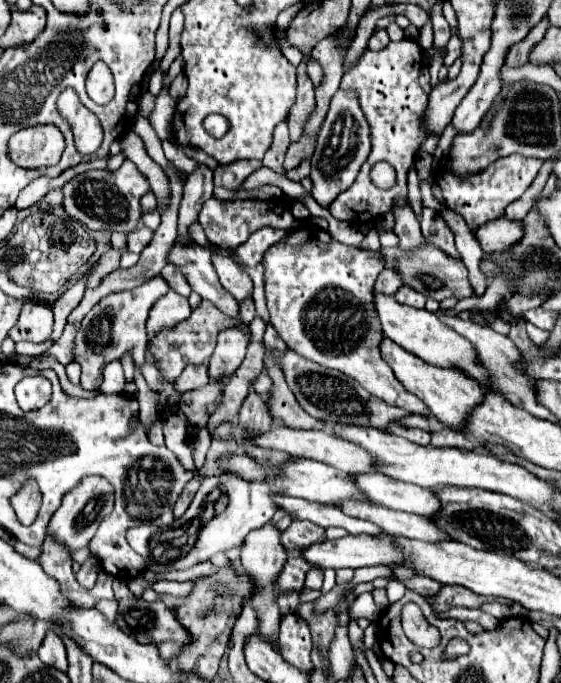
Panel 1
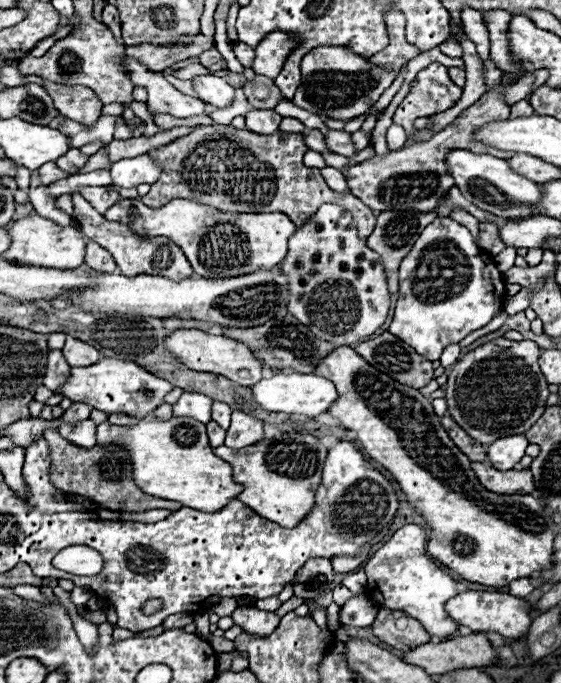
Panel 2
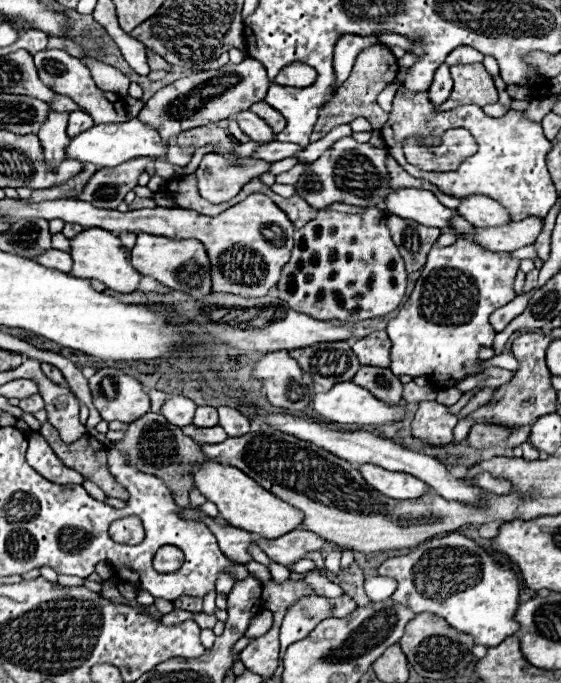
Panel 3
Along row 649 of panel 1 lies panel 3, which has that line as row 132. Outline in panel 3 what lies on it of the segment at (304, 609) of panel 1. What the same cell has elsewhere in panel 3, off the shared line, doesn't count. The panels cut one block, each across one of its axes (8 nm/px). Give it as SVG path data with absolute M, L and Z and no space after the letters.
M376 44L372 48L366 48L354 68L352 68L352 74L350 78L340 86L340 90L336 92L336 96L320 110L320 118L314 126L314 132L310 136L310 142L316 142L320 138L324 138L334 126L340 126L340 124L346 124L346 122L352 122L354 118L363 117L369 121L373 130L379 130L388 120L388 112L384 111L376 102L378 94L390 84L394 82L398 74L398 60L394 58L394 54L390 52L390 48L386 48L384 44Z

